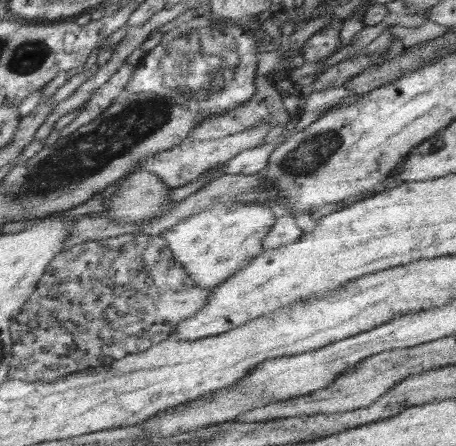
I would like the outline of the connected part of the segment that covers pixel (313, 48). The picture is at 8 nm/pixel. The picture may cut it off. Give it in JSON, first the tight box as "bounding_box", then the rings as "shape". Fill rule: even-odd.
{"bounding_box":[302,17,344,62],"shape":[[[333,17],[326,29],[315,33],[302,49],[306,61],[317,62],[326,59],[334,52],[339,51],[344,45],[340,44],[340,31],[344,19]]]}

